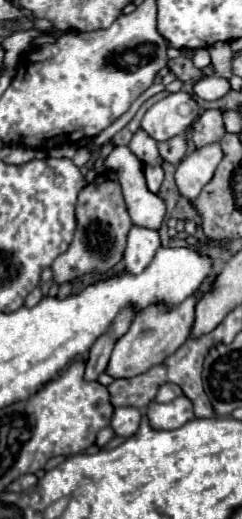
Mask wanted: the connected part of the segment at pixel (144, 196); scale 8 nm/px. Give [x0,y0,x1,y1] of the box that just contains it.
[104,146,166,230]

